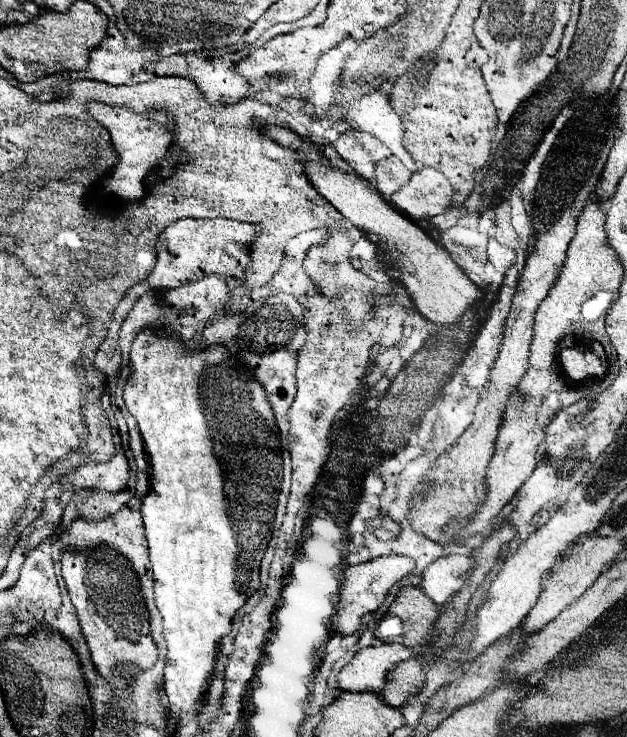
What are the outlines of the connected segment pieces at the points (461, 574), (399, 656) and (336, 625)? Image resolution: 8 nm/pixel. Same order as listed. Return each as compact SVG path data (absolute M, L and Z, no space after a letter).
M464 554L438 558L422 572L418 588L436 604L444 604L466 584L466 572L472 566L472 558Z
M378 644L362 648L338 672L336 686L346 692L380 692L384 676L398 662L414 658L418 650L402 644Z
M382 556L376 560L364 562L364 564L348 566L344 570L344 578L342 578L342 586L340 586L340 600L336 604L336 614L332 620L334 634L338 634L338 636L354 634L360 628L360 618L368 612L374 612L386 598L388 590L412 570L414 570L414 560L408 556Z

